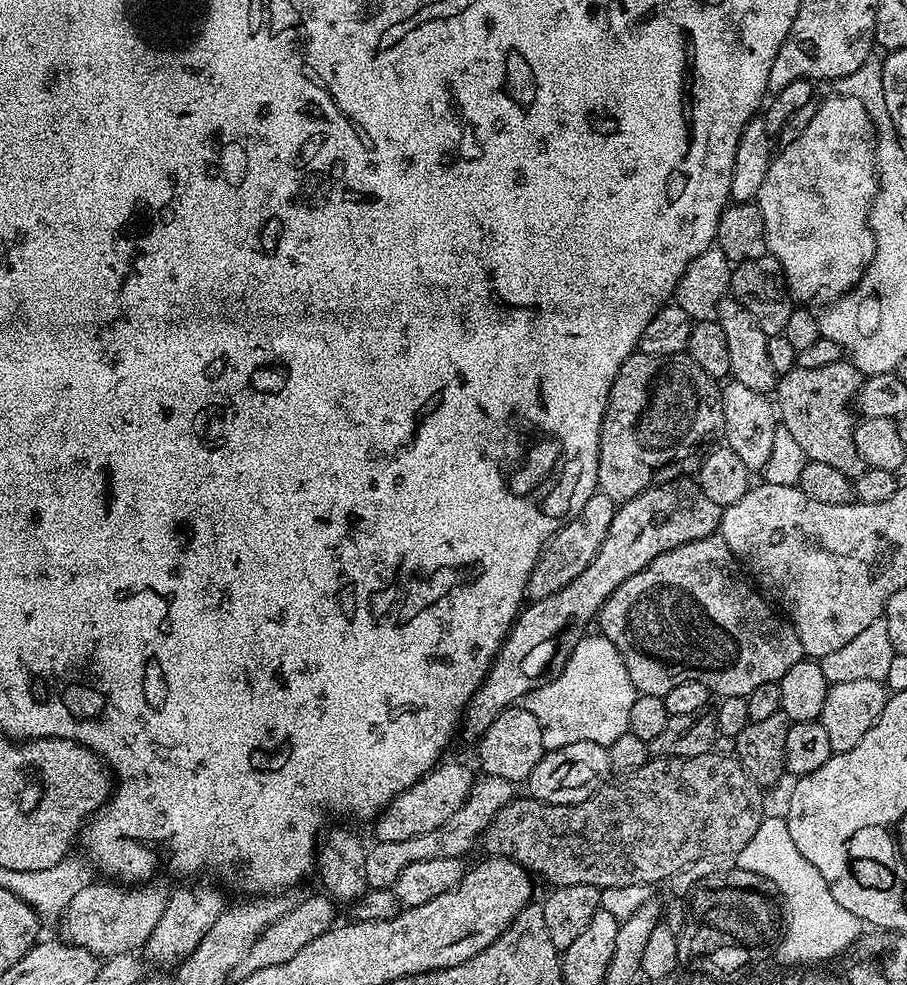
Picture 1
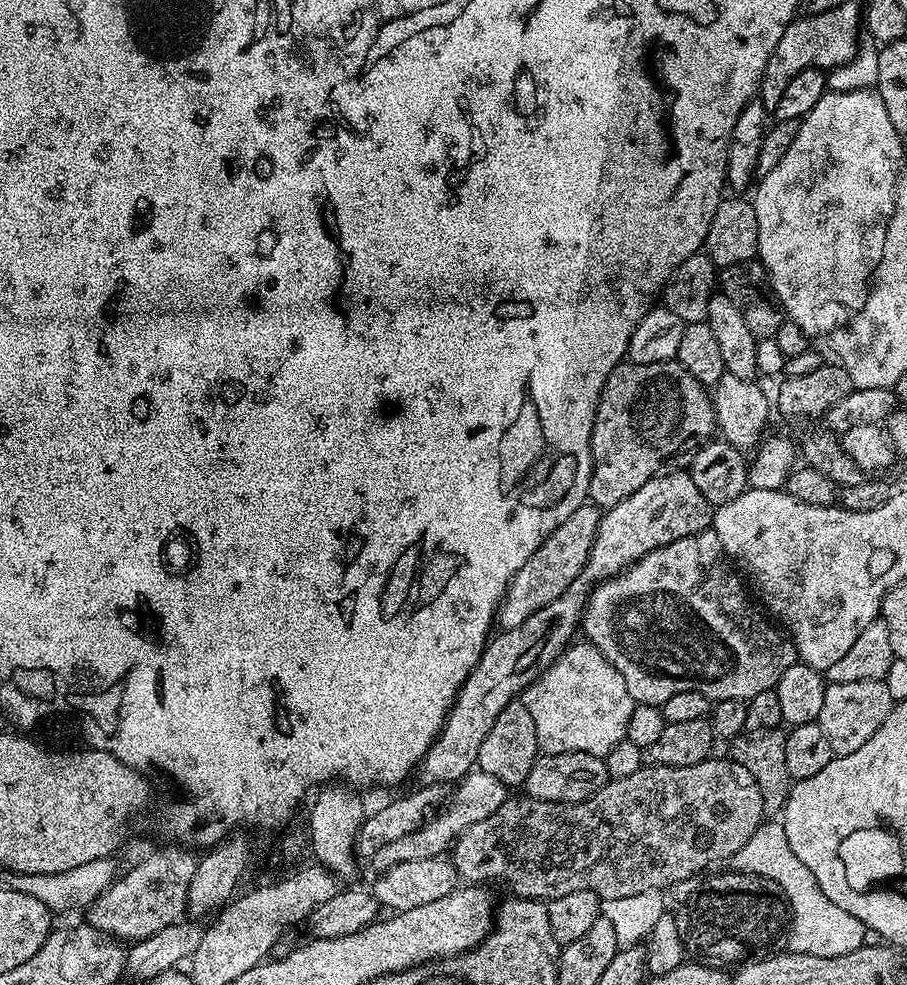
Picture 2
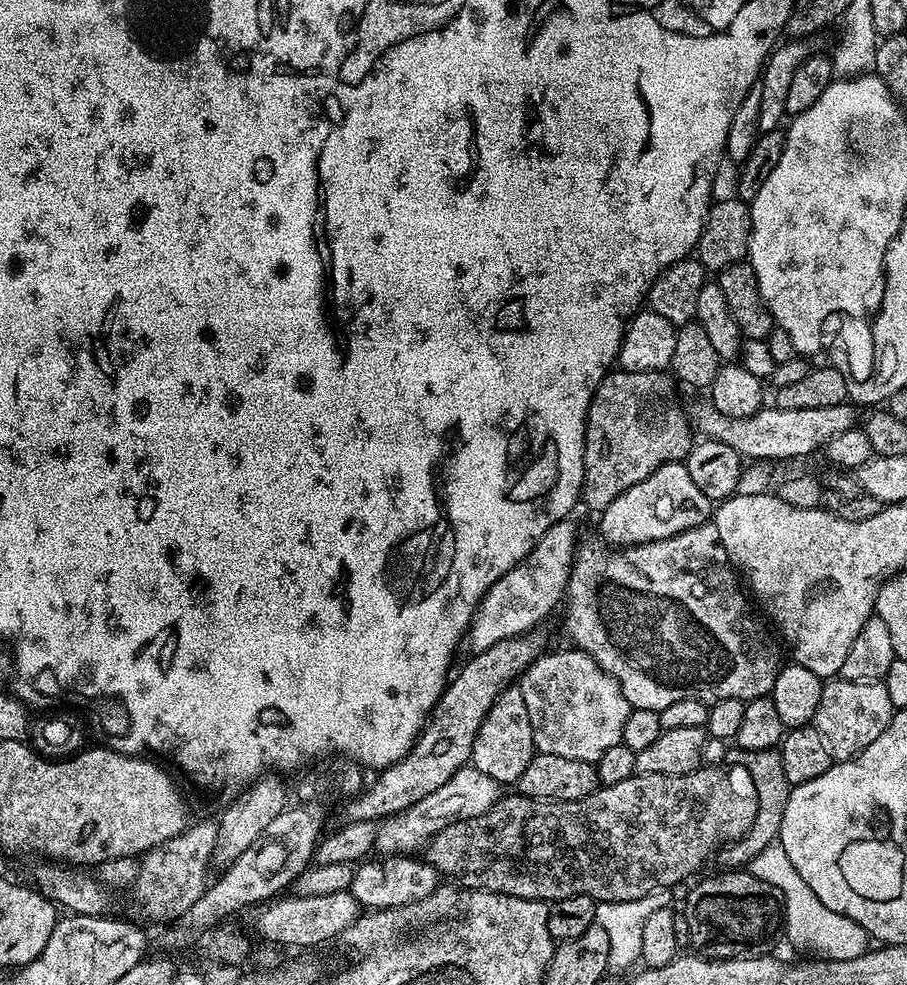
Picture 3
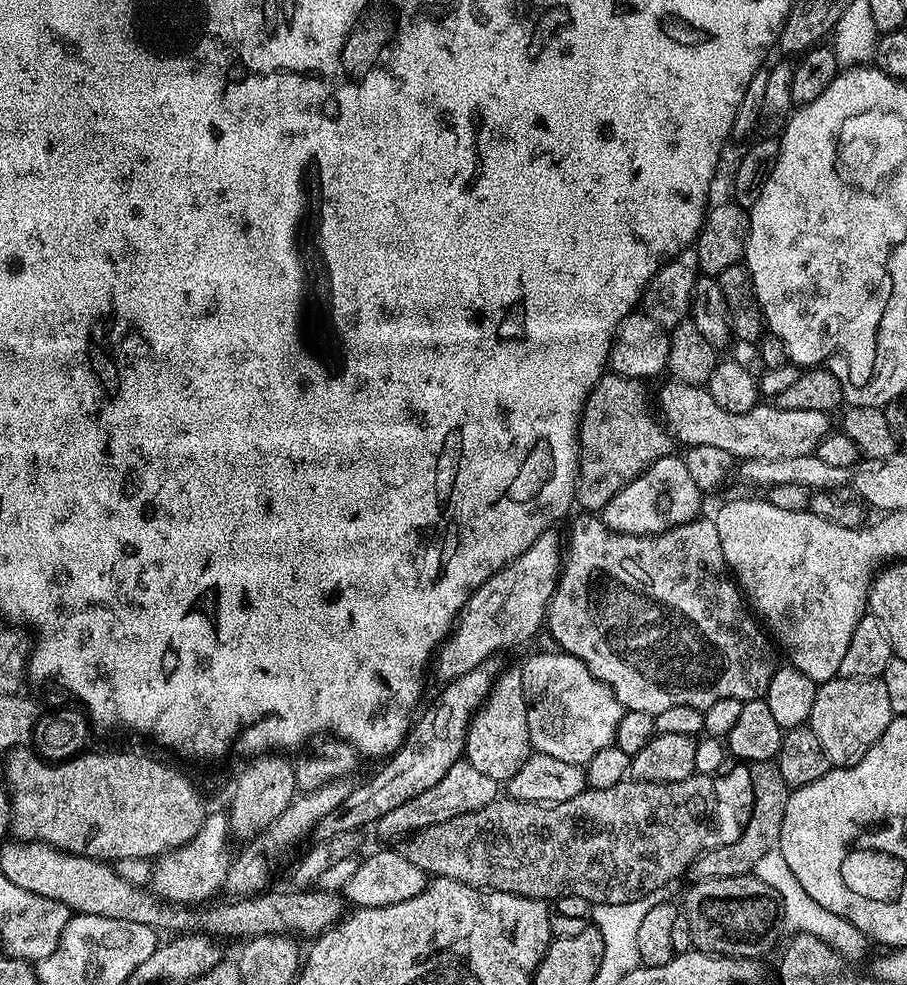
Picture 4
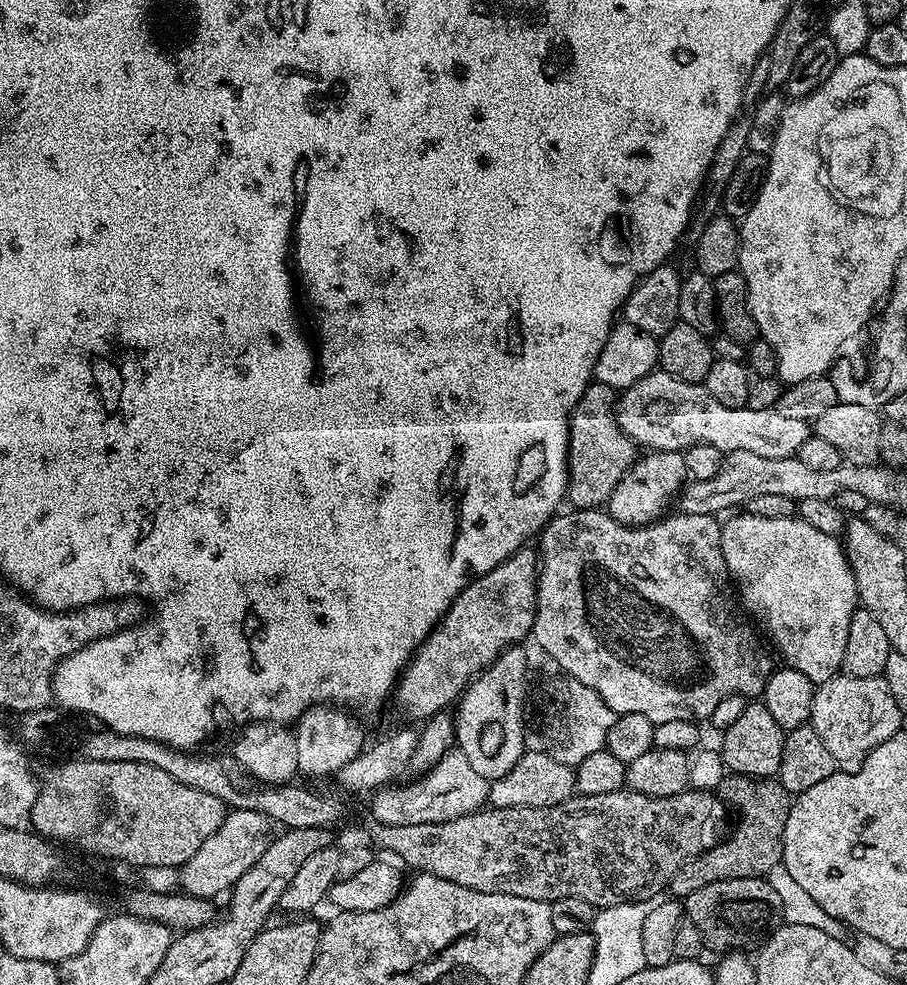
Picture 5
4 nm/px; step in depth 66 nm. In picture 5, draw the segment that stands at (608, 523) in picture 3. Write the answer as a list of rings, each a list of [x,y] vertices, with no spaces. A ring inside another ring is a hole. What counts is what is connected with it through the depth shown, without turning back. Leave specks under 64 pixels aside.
[[[649,451],[645,458],[637,459],[625,472],[622,482],[614,486],[614,494],[610,494],[606,505],[608,515],[618,522],[633,526],[654,524],[669,511],[668,503],[686,483],[688,471],[683,452]]]

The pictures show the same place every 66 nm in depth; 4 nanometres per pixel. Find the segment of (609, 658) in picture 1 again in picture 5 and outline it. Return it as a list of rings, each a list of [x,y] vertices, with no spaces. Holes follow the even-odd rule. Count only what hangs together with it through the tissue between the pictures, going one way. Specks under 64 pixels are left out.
[[[557,676],[542,686],[542,704],[538,708],[543,749],[552,758],[575,768],[587,755],[605,749],[604,744],[617,713],[610,710],[601,696],[588,686],[569,676]]]

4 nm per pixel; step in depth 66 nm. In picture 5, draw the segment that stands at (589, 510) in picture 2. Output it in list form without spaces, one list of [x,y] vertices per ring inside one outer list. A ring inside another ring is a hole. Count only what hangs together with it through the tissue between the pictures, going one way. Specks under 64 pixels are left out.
[[[525,546],[519,548],[514,555],[506,558],[506,562],[502,562],[498,566],[494,566],[494,570],[490,570],[484,576],[472,581],[460,597],[448,607],[447,612],[441,618],[440,623],[436,625],[436,631],[430,633],[425,640],[420,644],[420,649],[415,652],[411,660],[400,673],[400,679],[396,682],[396,691],[394,693],[394,701],[396,700],[396,708],[404,716],[409,716],[412,720],[420,720],[419,722],[427,721],[428,717],[438,714],[440,711],[447,709],[449,706],[455,705],[460,699],[460,693],[472,683],[473,679],[480,675],[484,669],[489,668],[492,663],[499,658],[500,653],[505,648],[510,648],[521,643],[523,636],[527,637],[532,631],[532,623],[534,622],[534,614],[536,613],[536,578],[538,575],[538,556],[535,551],[531,552],[531,547]]]

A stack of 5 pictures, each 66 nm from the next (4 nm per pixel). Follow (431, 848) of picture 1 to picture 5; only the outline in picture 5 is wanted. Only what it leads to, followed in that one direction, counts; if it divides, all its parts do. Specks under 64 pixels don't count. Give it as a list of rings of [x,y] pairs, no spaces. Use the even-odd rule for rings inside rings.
[[[449,750],[435,766],[423,773],[413,784],[404,784],[401,788],[397,786],[385,786],[371,797],[372,809],[370,815],[378,822],[390,826],[414,826],[415,824],[441,824],[447,820],[457,820],[459,816],[468,816],[472,812],[481,811],[488,804],[488,786],[490,781],[482,778],[482,774],[474,771],[470,766],[466,754],[459,750]]]

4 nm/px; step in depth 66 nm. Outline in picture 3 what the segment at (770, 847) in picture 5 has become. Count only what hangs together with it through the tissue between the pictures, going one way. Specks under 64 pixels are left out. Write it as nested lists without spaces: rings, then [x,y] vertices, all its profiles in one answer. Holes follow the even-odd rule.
[[[737,746],[729,747],[726,754],[727,765],[746,766],[750,771],[750,778],[754,781],[754,786],[758,795],[758,812],[755,814],[754,822],[751,823],[750,830],[741,840],[727,848],[721,849],[718,854],[721,867],[728,870],[736,870],[745,867],[758,854],[772,844],[778,837],[781,830],[782,815],[785,814],[786,804],[789,802],[789,794],[792,785],[786,778],[786,772],[782,767],[782,758],[777,749],[768,750],[743,750]]]

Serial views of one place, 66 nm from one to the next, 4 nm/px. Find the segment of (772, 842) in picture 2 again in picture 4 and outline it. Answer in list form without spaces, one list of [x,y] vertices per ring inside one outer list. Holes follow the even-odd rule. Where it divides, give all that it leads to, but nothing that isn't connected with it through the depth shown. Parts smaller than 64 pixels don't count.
[[[773,850],[758,860],[754,874],[759,880],[766,882],[766,886],[778,890],[778,898],[782,898],[784,907],[784,923],[789,929],[793,928],[791,930],[793,933],[806,932],[811,936],[816,936],[849,962],[857,962],[856,960],[862,959],[867,954],[868,944],[870,945],[869,937],[864,936],[862,930],[858,930],[858,926],[846,922],[846,918],[838,918],[838,914],[830,914],[830,910],[818,906],[818,902],[814,902],[814,898],[810,898],[810,894],[802,890],[798,878],[794,878],[790,866],[786,866],[786,858],[782,858],[779,850]]]

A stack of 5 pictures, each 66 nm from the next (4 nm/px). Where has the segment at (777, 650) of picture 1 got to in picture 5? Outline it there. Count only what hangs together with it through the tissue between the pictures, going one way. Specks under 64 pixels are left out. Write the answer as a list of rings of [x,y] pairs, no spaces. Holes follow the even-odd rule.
[[[578,508],[575,510],[564,510],[559,514],[553,516],[549,524],[544,527],[543,532],[539,533],[538,541],[540,540],[540,548],[538,547],[538,575],[536,578],[536,613],[534,614],[534,622],[532,623],[532,631],[530,633],[531,639],[536,639],[536,644],[561,668],[561,673],[567,674],[569,677],[582,682],[582,685],[590,687],[596,691],[602,698],[602,701],[612,710],[619,714],[625,712],[626,714],[646,714],[646,718],[650,718],[650,722],[654,725],[662,724],[664,722],[674,722],[675,720],[690,720],[693,722],[707,721],[714,714],[714,706],[718,706],[718,702],[722,702],[722,698],[727,696],[743,696],[745,698],[756,698],[763,693],[768,677],[774,671],[774,663],[768,657],[768,652],[764,649],[765,641],[763,639],[756,640],[756,636],[752,633],[753,625],[751,623],[743,624],[740,621],[740,616],[736,613],[738,609],[738,600],[734,595],[733,585],[730,583],[728,575],[728,567],[724,561],[722,554],[722,542],[720,541],[720,529],[722,527],[721,521],[716,516],[707,516],[706,514],[686,514],[680,512],[665,515],[663,518],[656,521],[654,524],[646,524],[643,526],[633,526],[630,524],[623,524],[618,522],[612,516],[608,515],[607,511],[600,508]]]

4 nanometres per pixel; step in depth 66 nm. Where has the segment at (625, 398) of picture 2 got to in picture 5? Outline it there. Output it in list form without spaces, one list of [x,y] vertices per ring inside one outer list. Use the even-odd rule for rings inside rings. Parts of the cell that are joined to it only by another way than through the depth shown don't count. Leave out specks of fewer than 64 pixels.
[[[589,384],[568,419],[567,503],[573,509],[607,505],[610,494],[614,494],[614,486],[622,482],[628,467],[637,459],[637,444],[620,429],[616,421],[613,389],[606,384]]]

